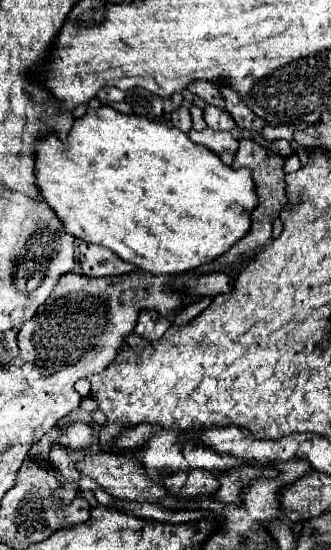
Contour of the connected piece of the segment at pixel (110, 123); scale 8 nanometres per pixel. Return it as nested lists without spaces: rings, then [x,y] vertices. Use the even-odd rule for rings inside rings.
[[[101,104],[97,110],[89,108],[85,116],[77,118],[69,136],[67,136],[67,142],[61,142],[57,134],[45,134],[45,138],[41,138],[41,142],[33,142],[33,160],[35,160],[37,188],[41,190],[41,196],[45,198],[45,202],[51,206],[51,210],[61,220],[65,232],[69,232],[75,238],[85,240],[89,244],[105,246],[105,248],[113,250],[121,260],[125,260],[129,264],[135,264],[139,270],[155,274],[155,276],[189,272],[189,270],[199,268],[207,262],[213,262],[217,256],[225,254],[249,230],[249,226],[251,226],[249,214],[257,206],[257,196],[255,196],[251,172],[247,168],[245,170],[233,170],[231,166],[225,166],[215,152],[207,150],[205,146],[197,146],[185,132],[181,132],[177,128],[171,128],[171,126],[159,122],[159,120],[151,120],[151,118],[137,116],[137,114],[117,112],[107,104]]]

